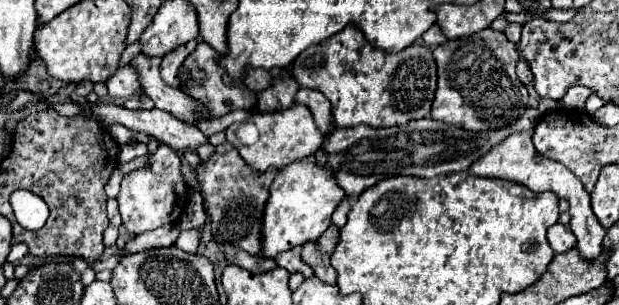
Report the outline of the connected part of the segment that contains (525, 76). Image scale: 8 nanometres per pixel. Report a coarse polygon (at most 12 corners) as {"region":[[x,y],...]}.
{"region":[[527,61],[517,63],[517,77],[523,85],[531,85],[531,73]]}

